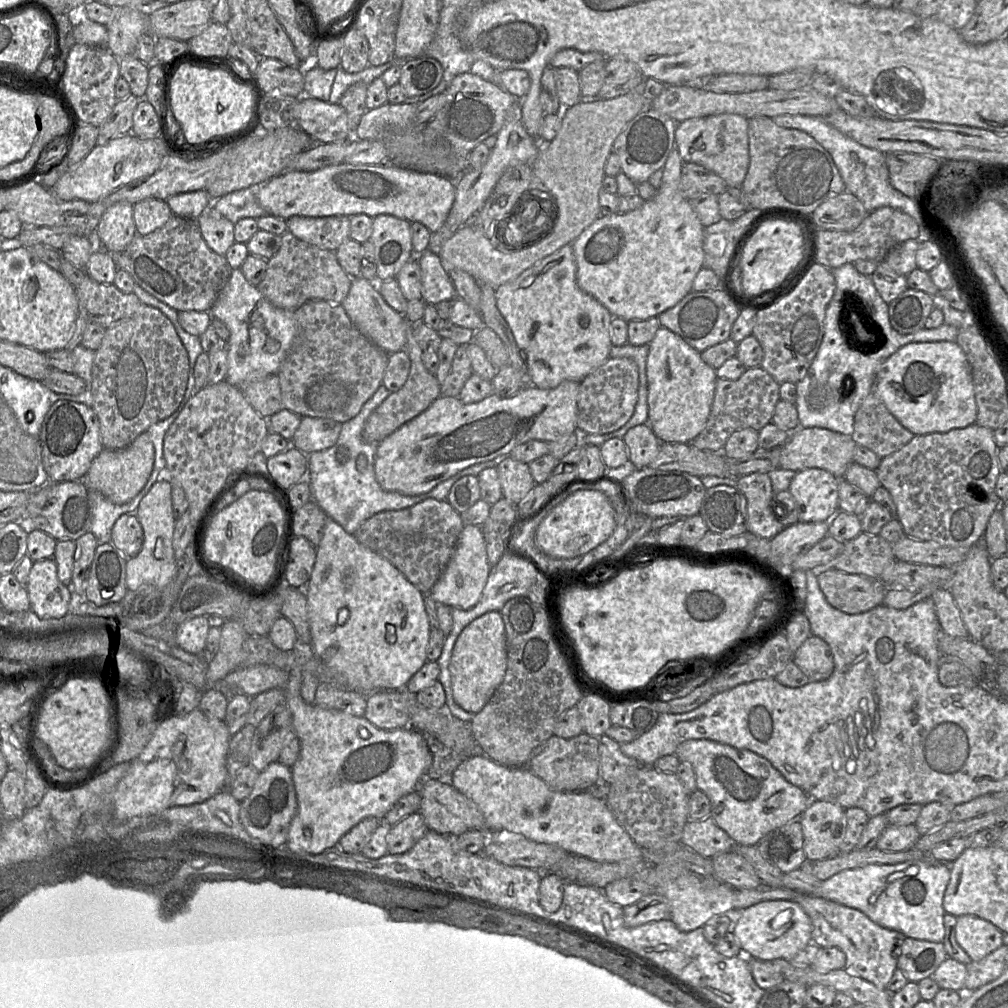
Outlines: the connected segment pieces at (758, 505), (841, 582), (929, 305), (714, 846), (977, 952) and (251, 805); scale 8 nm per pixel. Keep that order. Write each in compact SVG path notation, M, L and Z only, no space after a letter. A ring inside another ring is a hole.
M755 472L737 478L737 487L746 501L746 531L771 539L785 528L772 511L773 489L768 473Z
M819 566L810 570L815 573L818 585L829 604L846 614L860 614L882 604L889 589L880 578L849 574L829 566Z
M908 288L889 306L891 326L900 334L912 334L925 328L925 322L935 308L931 295Z
M712 817L701 821L688 821L684 826L680 843L706 858L732 851L736 846Z
M972 915L956 918L955 937L972 961L980 961L1003 945L1003 933L992 923Z
M275 761L259 773L252 791L240 802L239 818L251 837L276 849L286 844L289 827L297 808L291 768Z

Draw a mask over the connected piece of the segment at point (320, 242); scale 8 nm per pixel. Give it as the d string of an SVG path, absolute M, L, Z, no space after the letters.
M292 216L286 220L288 230L299 240L321 249L336 251L350 239L350 217Z

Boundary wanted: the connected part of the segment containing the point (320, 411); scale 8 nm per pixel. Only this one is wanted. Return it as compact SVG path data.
M310 300L294 315L296 335L277 372L282 408L300 417L330 419L341 424L354 418L382 384L390 354L358 330L341 304Z

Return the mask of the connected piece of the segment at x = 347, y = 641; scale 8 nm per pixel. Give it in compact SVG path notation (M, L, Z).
M327 517L324 533L316 547L316 561L311 577L304 588L311 632L311 645L315 656L331 670L338 671L345 677L345 683L352 691L368 695L375 691L401 690L412 676L427 662L427 646L430 636L430 625L424 606L423 593L415 587L392 563L379 554L361 545L347 533L336 521Z

